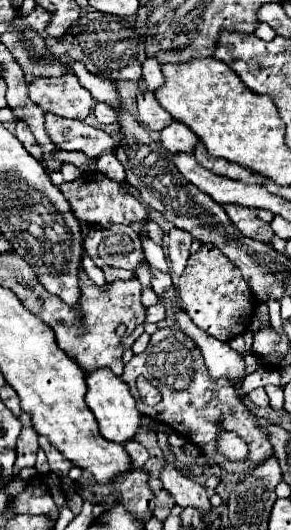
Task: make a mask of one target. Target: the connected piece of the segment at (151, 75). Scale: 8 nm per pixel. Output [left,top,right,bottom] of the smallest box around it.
[143,58,165,92]

